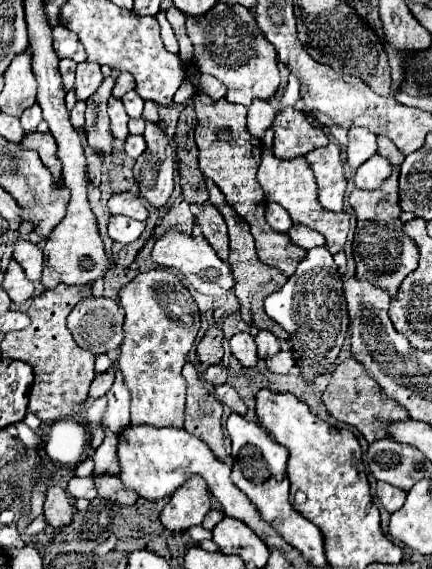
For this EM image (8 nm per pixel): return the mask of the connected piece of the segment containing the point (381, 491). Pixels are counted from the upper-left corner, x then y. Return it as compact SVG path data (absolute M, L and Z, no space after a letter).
M378 482L376 484L376 494L382 502L382 506L388 510L388 512L394 512L398 508L402 508L404 500L406 500L406 492L404 490L398 490L386 482Z

